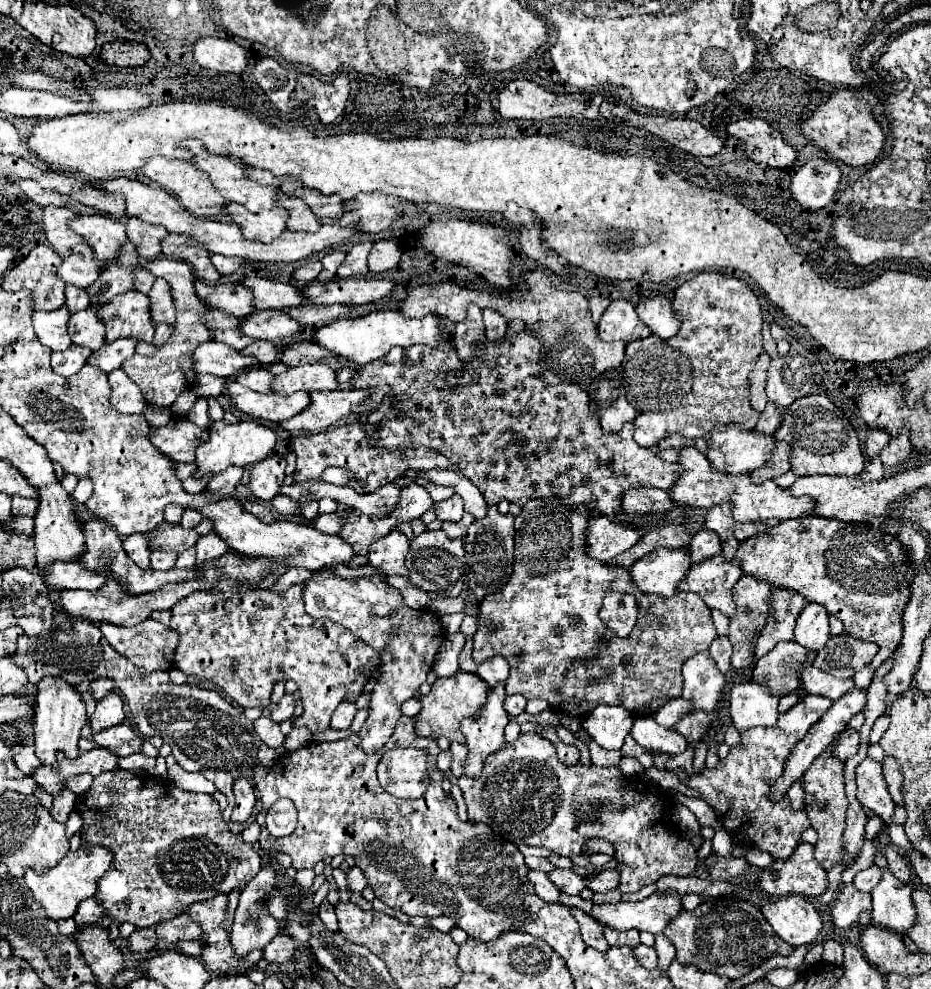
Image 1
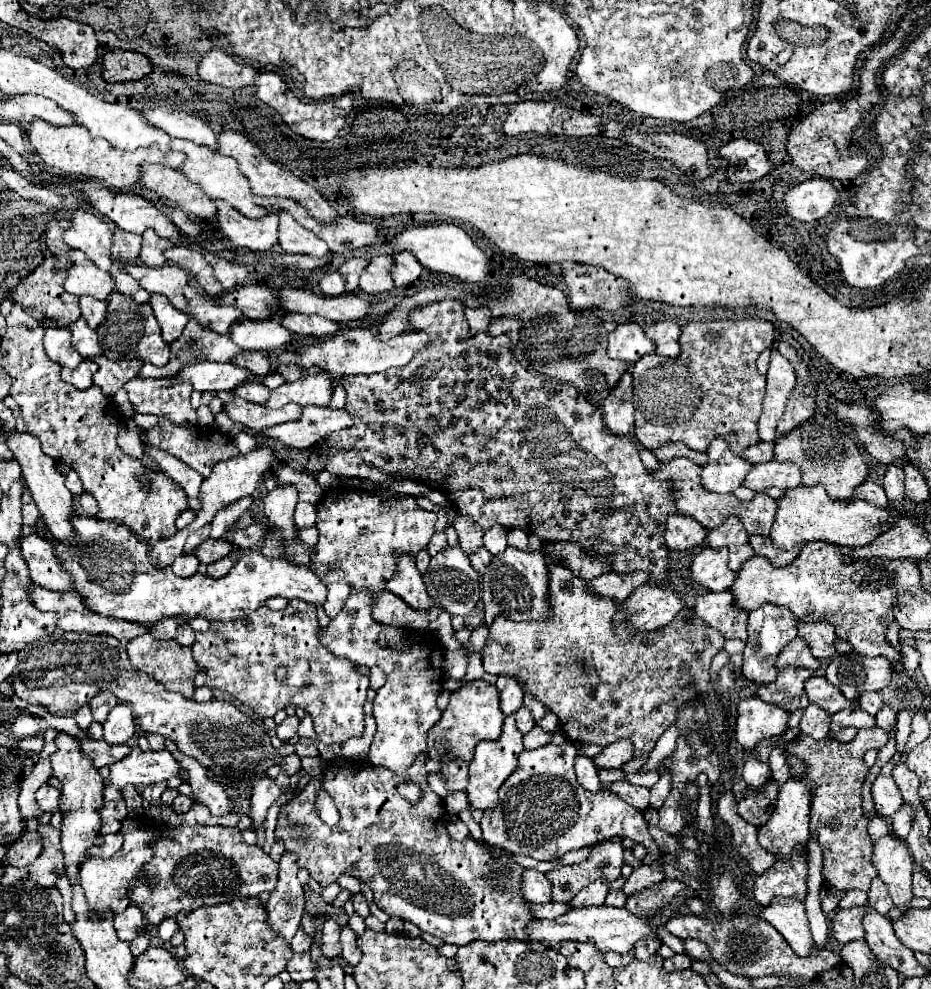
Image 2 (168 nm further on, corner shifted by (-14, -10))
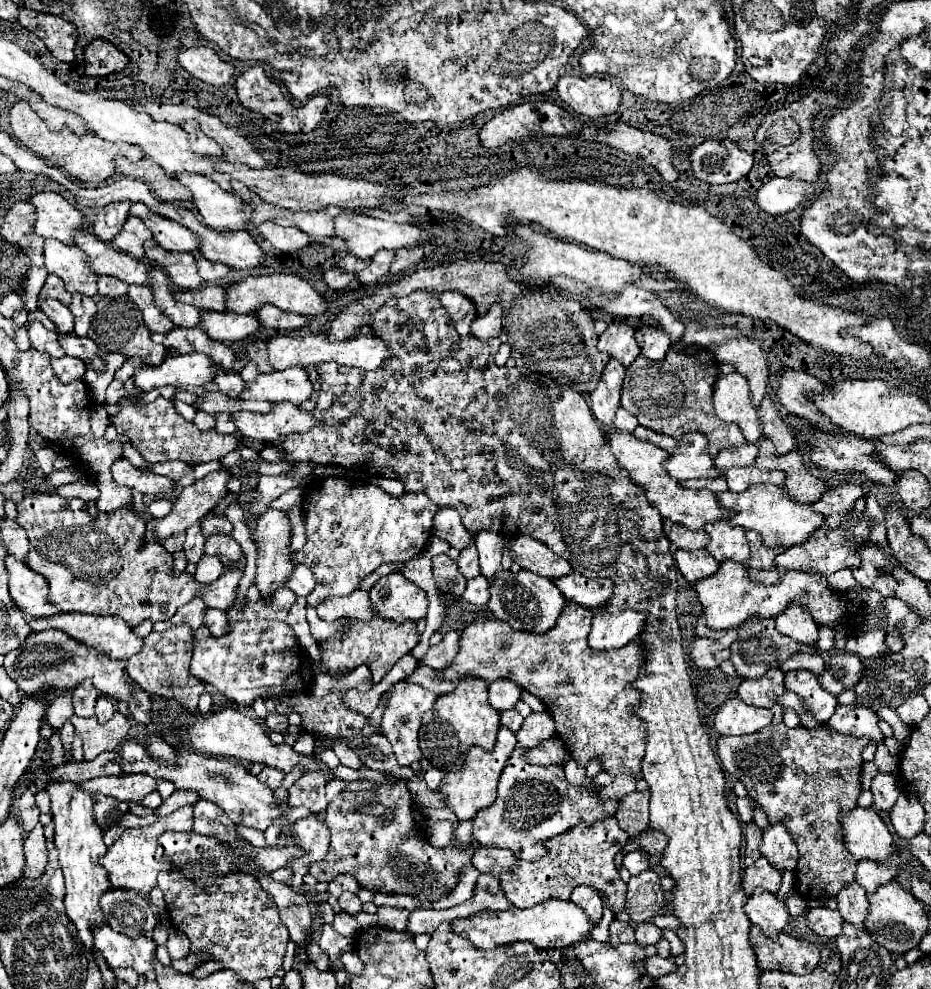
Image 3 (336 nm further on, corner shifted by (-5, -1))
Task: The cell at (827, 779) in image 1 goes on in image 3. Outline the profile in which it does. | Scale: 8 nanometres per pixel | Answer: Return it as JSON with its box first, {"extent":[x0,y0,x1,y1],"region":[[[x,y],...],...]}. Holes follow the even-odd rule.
{"extent":[717,722,871,898],"region":[[[783,722],[765,726],[755,734],[747,736],[721,736],[717,742],[719,758],[723,768],[745,784],[749,796],[767,812],[769,822],[783,822],[791,832],[799,848],[799,864],[795,870],[795,890],[803,898],[831,898],[855,882],[857,860],[849,854],[843,842],[843,826],[839,822],[839,812],[853,810],[861,794],[859,774],[861,774],[861,750],[871,742],[871,738],[855,738],[839,734],[827,726],[807,730],[803,726],[787,728]]]}

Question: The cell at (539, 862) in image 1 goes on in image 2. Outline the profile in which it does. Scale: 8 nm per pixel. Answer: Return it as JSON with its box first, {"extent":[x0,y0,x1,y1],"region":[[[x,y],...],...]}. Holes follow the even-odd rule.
{"extent":[546,837,622,903],"region":[[[612,837],[592,845],[588,859],[576,865],[558,865],[546,877],[552,883],[552,903],[570,903],[572,897],[596,879],[614,881],[622,869],[622,839]]]}

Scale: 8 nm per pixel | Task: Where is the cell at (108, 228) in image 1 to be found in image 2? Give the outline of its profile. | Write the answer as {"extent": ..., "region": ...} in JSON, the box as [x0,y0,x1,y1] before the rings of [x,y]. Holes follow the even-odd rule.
{"extent":[62,209,112,271],"region":[[[84,209],[74,211],[74,215],[70,217],[70,227],[64,231],[62,239],[70,249],[80,249],[82,253],[86,253],[86,257],[92,259],[96,267],[110,271],[112,229],[102,217]]]}

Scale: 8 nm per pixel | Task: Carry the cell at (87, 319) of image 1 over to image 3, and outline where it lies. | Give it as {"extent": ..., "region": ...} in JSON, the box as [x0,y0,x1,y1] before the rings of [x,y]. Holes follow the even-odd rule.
{"extent":[39,300,73,334],"region":[[[41,300],[39,308],[49,316],[49,320],[57,326],[61,334],[71,334],[73,332],[73,314],[67,306],[55,300]]]}

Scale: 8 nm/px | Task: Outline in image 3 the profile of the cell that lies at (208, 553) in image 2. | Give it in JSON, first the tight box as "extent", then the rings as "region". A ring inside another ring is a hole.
{"extent":[205,536,243,568],"region":[[[211,536],[205,540],[205,554],[217,556],[225,568],[235,568],[243,562],[243,550],[231,536]]]}

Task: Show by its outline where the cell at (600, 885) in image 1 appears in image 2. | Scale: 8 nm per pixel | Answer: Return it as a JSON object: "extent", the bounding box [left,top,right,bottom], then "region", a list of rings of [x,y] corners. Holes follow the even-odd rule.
{"extent":[622,863,666,895],"region":[[[652,863],[652,865],[640,865],[640,867],[636,867],[632,871],[632,875],[628,877],[628,881],[626,881],[626,885],[624,885],[622,891],[626,895],[632,895],[632,893],[636,893],[636,891],[640,891],[640,889],[652,885],[652,883],[660,883],[664,877],[666,875],[664,875],[662,867],[656,867],[656,863]]]}

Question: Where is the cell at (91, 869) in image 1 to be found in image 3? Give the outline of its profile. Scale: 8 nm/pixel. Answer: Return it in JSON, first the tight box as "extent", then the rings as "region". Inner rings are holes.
{"extent":[103,806,193,894],"region":[[[183,806],[175,810],[171,816],[159,818],[155,824],[145,826],[145,828],[129,828],[121,834],[113,846],[109,846],[107,854],[103,856],[103,868],[107,870],[111,888],[121,888],[121,890],[135,890],[139,894],[149,894],[157,886],[157,874],[163,872],[163,862],[155,860],[155,848],[157,848],[157,838],[173,828],[193,828],[193,806]]]}

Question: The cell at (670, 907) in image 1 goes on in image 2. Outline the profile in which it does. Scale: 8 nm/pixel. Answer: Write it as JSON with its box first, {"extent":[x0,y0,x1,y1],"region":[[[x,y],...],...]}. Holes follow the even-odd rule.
{"extent":[526,907,658,953],"region":[[[588,907],[588,909],[570,909],[568,913],[564,913],[558,919],[536,919],[532,923],[528,923],[526,933],[528,933],[528,941],[532,943],[562,943],[562,941],[592,941],[600,953],[606,951],[616,951],[616,953],[626,953],[628,949],[634,947],[634,943],[638,939],[642,939],[644,935],[654,933],[656,935],[658,927],[650,925],[648,919],[640,919],[640,917],[632,917],[630,911],[626,909],[618,909],[618,907]]]}

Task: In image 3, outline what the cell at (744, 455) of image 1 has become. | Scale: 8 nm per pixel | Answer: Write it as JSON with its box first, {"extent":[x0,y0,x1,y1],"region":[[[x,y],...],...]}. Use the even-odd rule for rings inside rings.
{"extent":[665,432,723,482],"region":[[[697,432],[683,434],[677,450],[665,462],[665,470],[681,482],[691,478],[723,478],[723,470],[713,464],[713,456],[707,450],[707,436]]]}

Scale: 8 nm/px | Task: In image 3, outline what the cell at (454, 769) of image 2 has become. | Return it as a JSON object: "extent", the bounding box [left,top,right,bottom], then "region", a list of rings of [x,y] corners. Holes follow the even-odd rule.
{"extent":[421,760,445,790],"region":[[[423,760],[421,764],[423,764],[423,778],[425,778],[427,786],[429,786],[431,790],[439,790],[439,782],[443,780],[445,772],[443,772],[443,770],[437,770],[437,768],[431,766],[427,760]]]}

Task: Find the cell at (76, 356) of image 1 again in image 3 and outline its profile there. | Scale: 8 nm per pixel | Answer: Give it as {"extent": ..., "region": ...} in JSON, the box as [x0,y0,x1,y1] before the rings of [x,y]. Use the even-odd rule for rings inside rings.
{"extent":[51,356,85,384],"region":[[[63,356],[63,358],[59,358],[59,360],[53,358],[53,360],[51,360],[51,368],[55,370],[57,378],[59,378],[63,384],[73,382],[73,380],[79,380],[79,378],[83,378],[83,374],[85,374],[83,362],[77,360],[77,358],[71,358],[71,356]]]}

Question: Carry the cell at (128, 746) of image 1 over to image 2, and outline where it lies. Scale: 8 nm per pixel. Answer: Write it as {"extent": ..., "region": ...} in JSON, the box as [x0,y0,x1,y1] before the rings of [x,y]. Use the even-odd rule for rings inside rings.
{"extent":[78,739,130,769],"region":[[[80,739],[78,743],[80,743],[80,751],[92,759],[92,765],[96,769],[102,769],[106,765],[124,759],[130,751],[128,745],[108,745],[104,741],[92,741],[92,739]]]}

